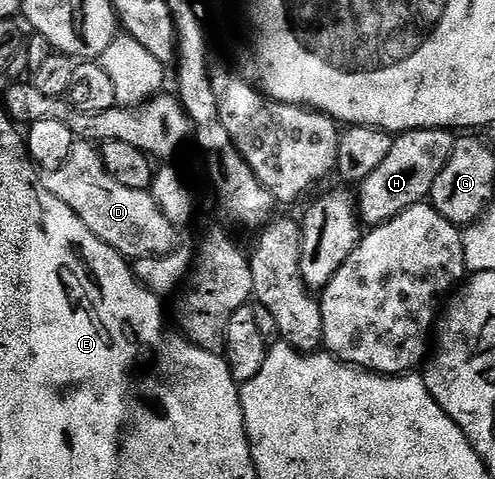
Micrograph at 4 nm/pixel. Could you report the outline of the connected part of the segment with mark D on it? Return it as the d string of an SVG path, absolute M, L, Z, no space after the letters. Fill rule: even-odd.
M75 139L64 166L45 173L44 183L46 189L56 194L56 198L60 198L60 202L64 202L64 206L68 206L68 210L72 210L72 214L100 238L100 242L112 246L112 250L131 261L145 256L163 256L175 247L175 225L164 218L149 191L120 186L120 182L108 174L101 151L89 140Z

